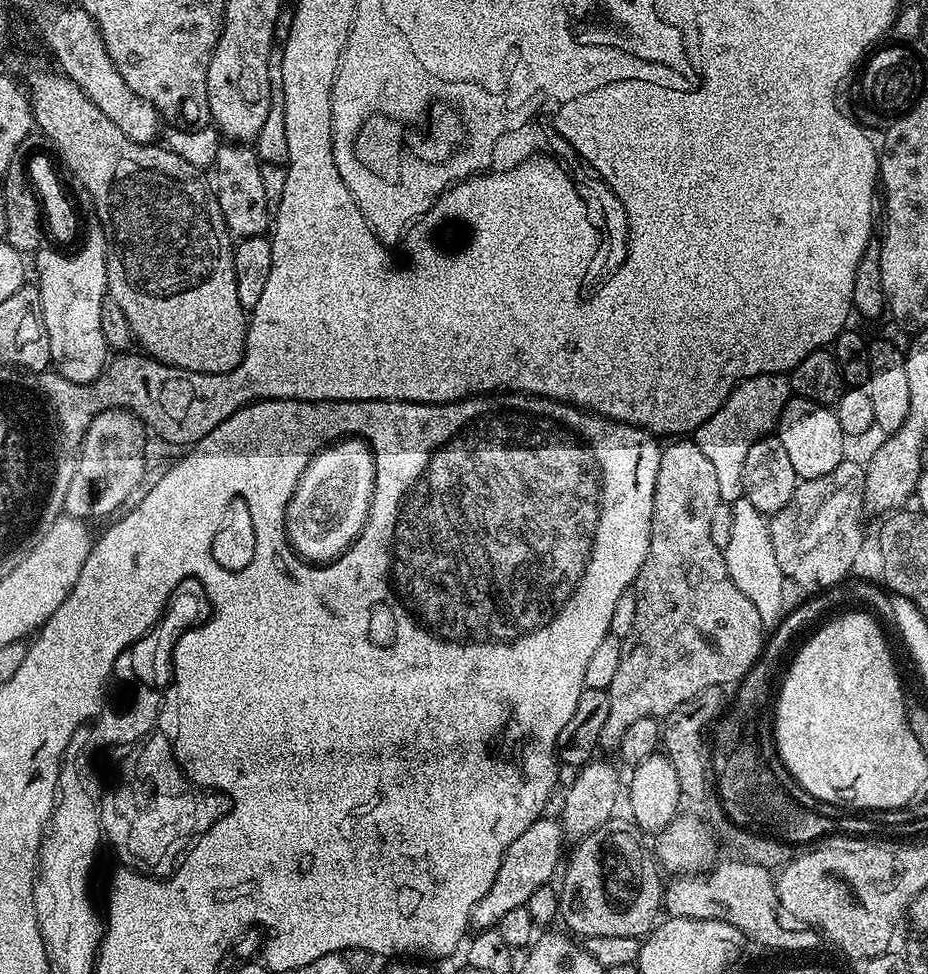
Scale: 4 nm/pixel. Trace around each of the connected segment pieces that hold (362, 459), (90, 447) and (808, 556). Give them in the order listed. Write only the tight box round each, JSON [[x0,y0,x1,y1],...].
[[286,438,376,562],[64,408,146,520],[768,458,864,594]]

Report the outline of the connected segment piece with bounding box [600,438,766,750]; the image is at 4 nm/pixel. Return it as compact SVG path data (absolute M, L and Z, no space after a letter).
M676 438L669 444L672 445L669 448L667 445L660 454L658 482L652 499L650 550L646 554L646 562L642 566L642 570L636 575L634 585L638 610L634 614L631 643L627 645L622 662L618 666L618 674L614 674L614 682L610 682L610 686L606 690L610 702L610 714L606 714L606 726L602 726L602 734L600 735L600 748L604 750L606 748L619 749L622 734L626 734L626 729L632 723L638 722L638 718L650 718L651 716L666 718L671 712L678 710L678 706L682 706L682 702L690 702L690 698L702 694L702 690L729 686L728 684L732 686L743 680L744 675L756 665L756 659L763 652L766 643L766 629L762 618L758 618L758 609L751 604L750 598L746 598L746 594L742 594L742 590L738 590L738 586L734 586L734 578L730 578L730 570L726 570L723 551L718 546L714 546L714 541L710 539L710 514L714 514L714 510L722 503L718 494L718 477L714 466L707 460L706 454L702 454L702 450L698 450L695 439Z

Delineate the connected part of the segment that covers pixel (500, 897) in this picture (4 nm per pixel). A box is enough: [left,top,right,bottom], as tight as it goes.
[470,819,566,930]

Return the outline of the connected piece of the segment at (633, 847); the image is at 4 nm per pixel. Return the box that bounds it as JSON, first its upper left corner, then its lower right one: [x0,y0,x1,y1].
[558,819,662,938]

